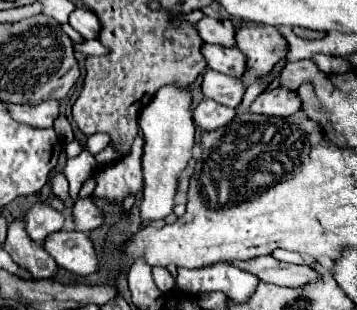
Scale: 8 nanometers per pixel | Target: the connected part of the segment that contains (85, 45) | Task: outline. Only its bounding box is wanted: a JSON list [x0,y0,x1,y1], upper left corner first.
[74,41,106,55]

